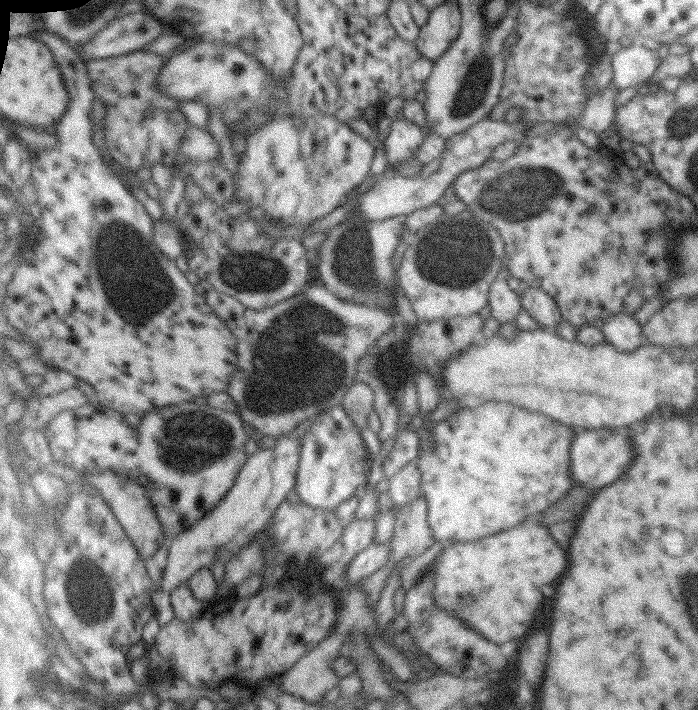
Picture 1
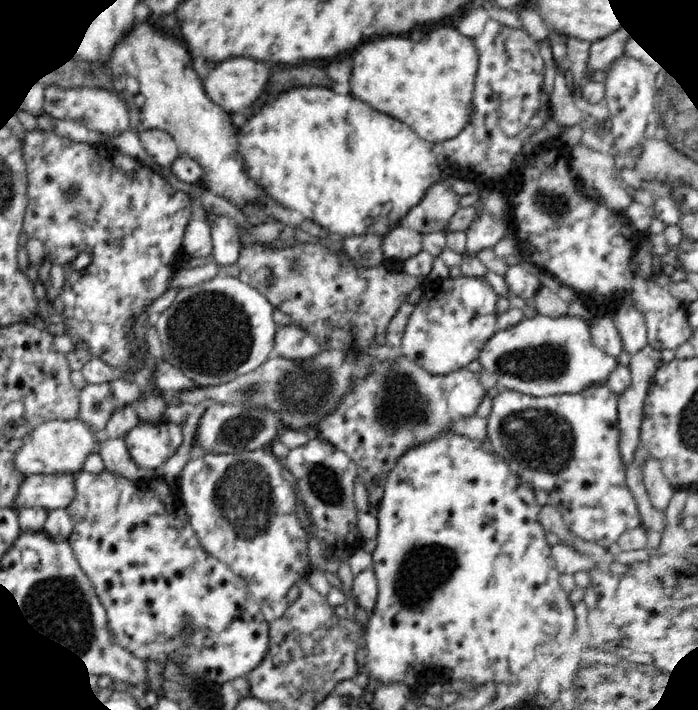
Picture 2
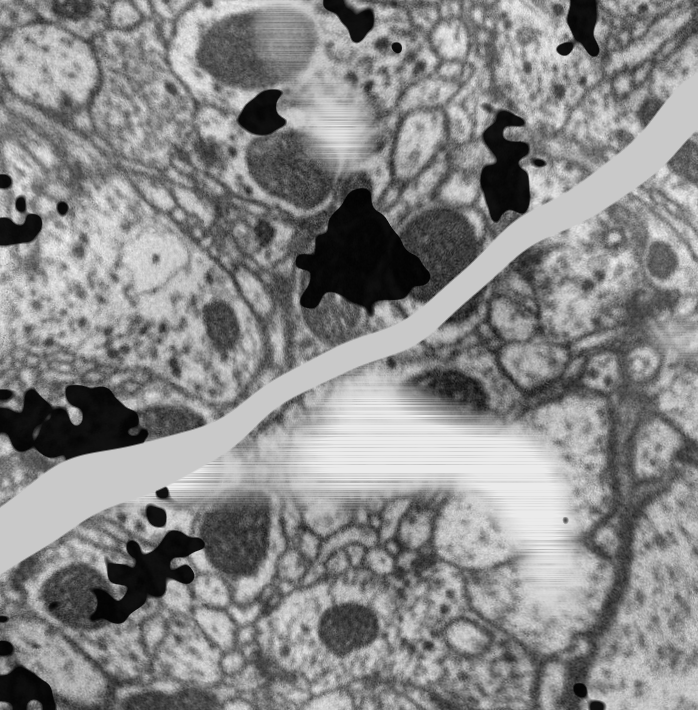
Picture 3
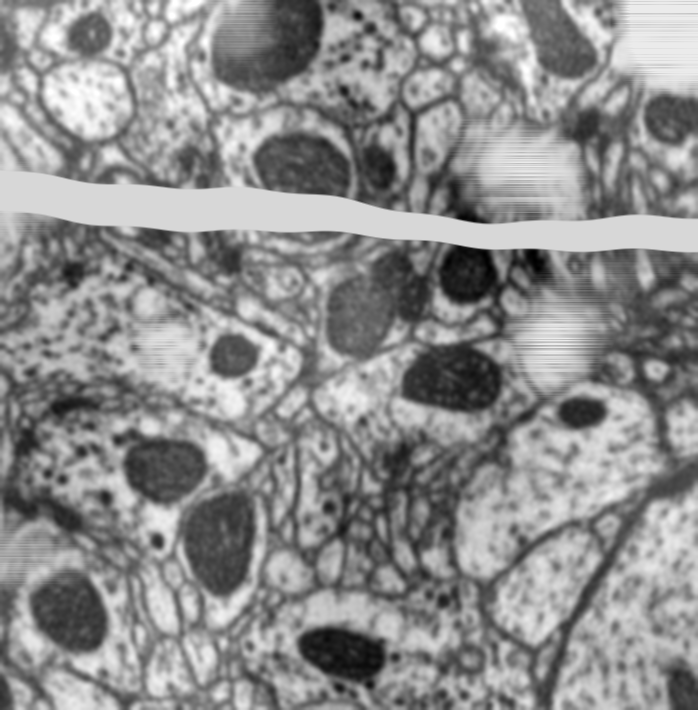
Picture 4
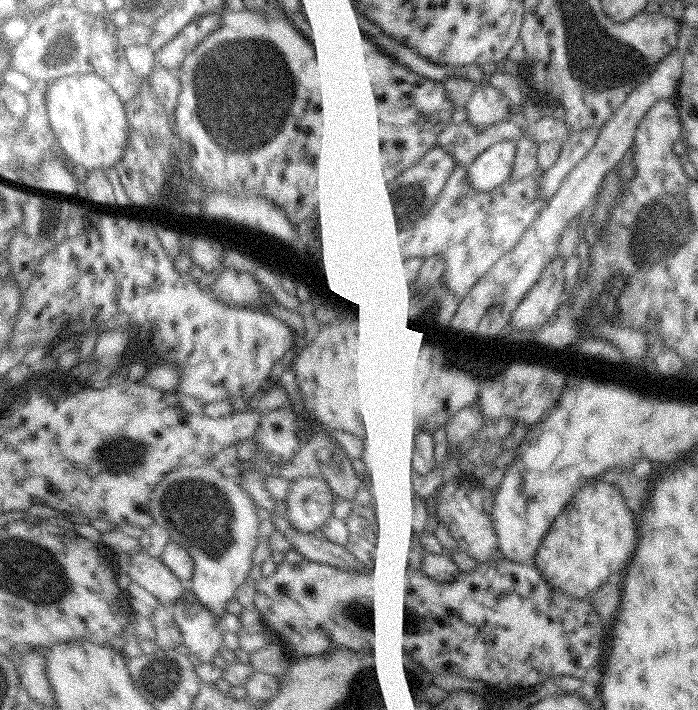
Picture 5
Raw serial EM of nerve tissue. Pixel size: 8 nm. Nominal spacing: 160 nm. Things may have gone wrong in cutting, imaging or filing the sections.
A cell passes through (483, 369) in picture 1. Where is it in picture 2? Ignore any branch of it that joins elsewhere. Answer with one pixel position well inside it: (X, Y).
(172, 98)

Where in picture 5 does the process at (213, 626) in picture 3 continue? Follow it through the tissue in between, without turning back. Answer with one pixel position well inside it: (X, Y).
(203, 634)

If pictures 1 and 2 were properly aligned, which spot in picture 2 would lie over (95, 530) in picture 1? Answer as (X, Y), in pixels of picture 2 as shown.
(658, 456)

